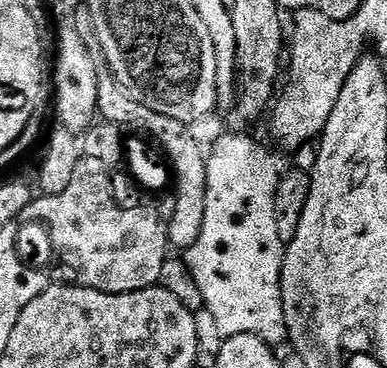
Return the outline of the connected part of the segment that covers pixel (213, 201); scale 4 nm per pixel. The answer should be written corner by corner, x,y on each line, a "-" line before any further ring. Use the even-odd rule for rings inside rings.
226,133
214,146
209,146
206,159
206,174
208,175
208,207
204,209
204,231
200,233
200,239
192,243
192,247
185,250
186,269
190,272
190,277
194,280
194,285
198,288
198,293
202,296
202,301
206,304
206,309
210,312
210,317
214,320
216,328
222,332
223,338
232,335
244,335
245,333
256,333
264,335
271,346
286,345
288,334
286,331
286,320
284,319
284,307
282,306
282,265
286,261
287,242
283,241
280,235
280,227
276,219
276,191
278,184
282,182
283,174
278,173
278,161
257,141
254,137
249,137
246,133

